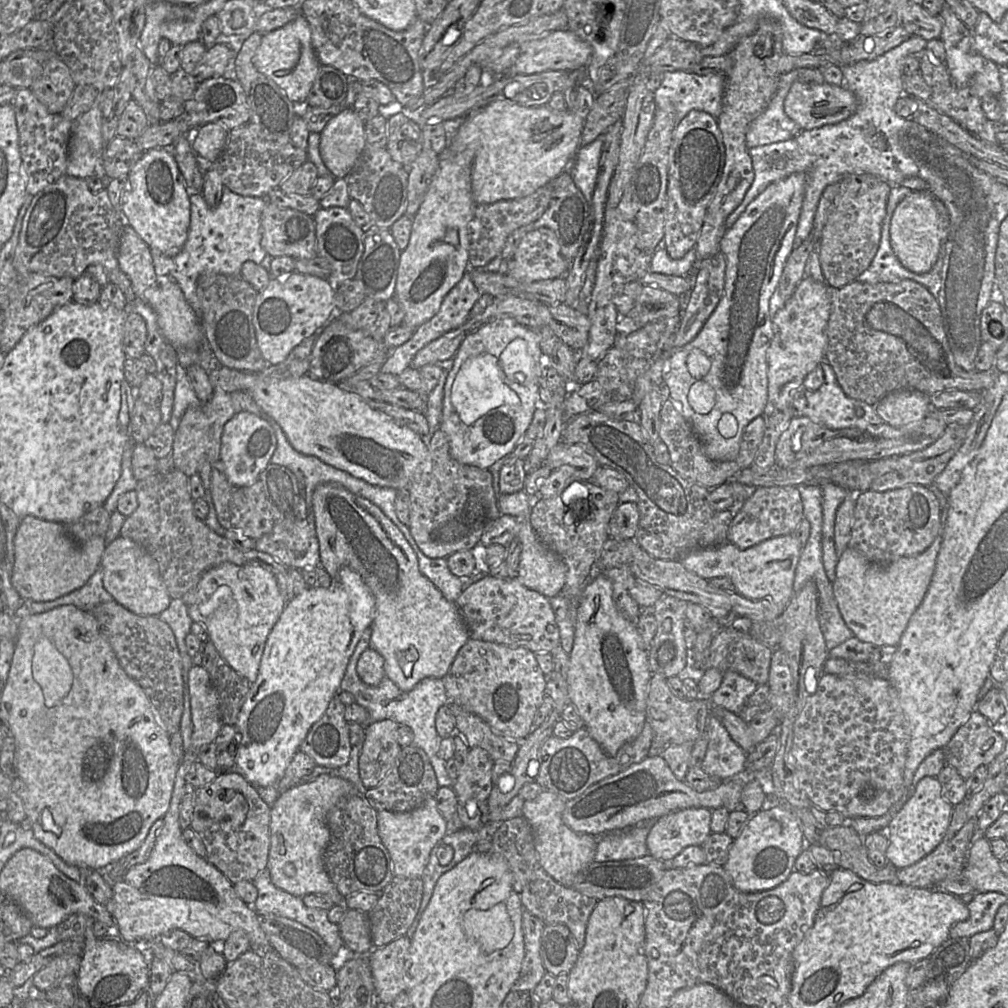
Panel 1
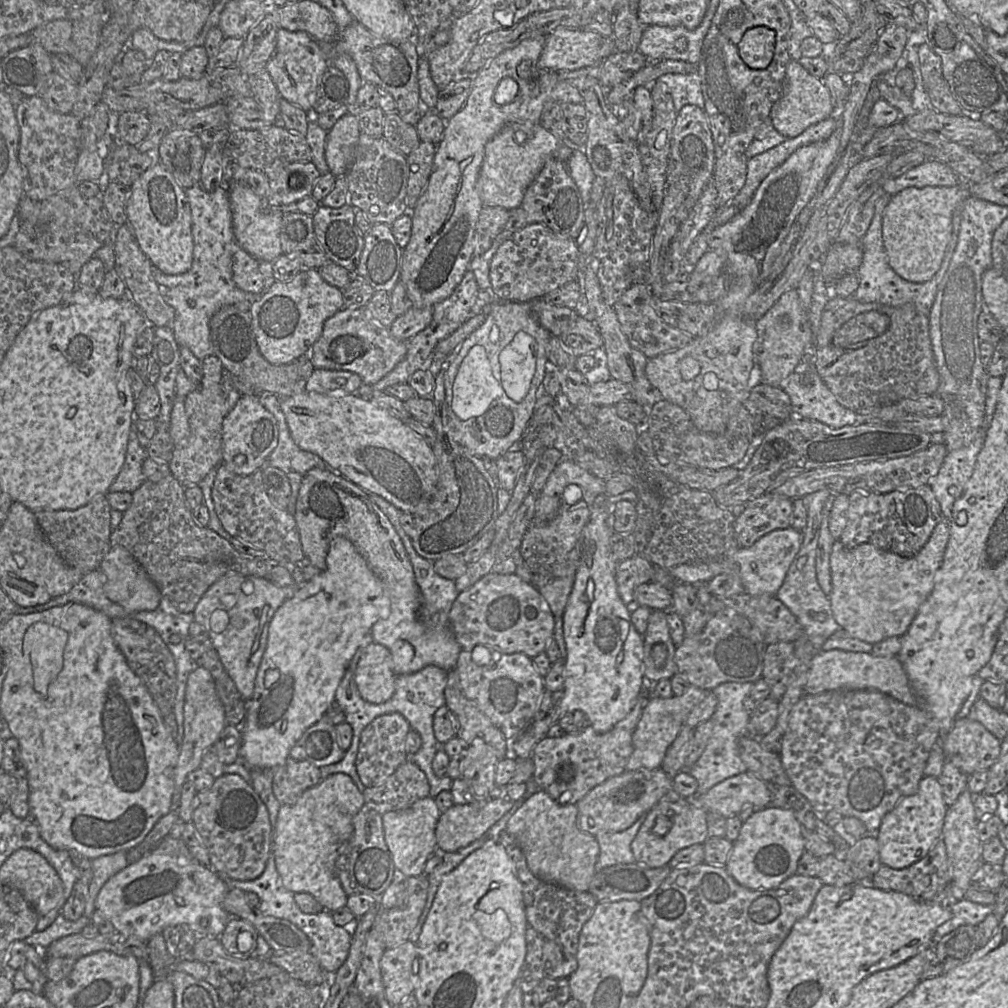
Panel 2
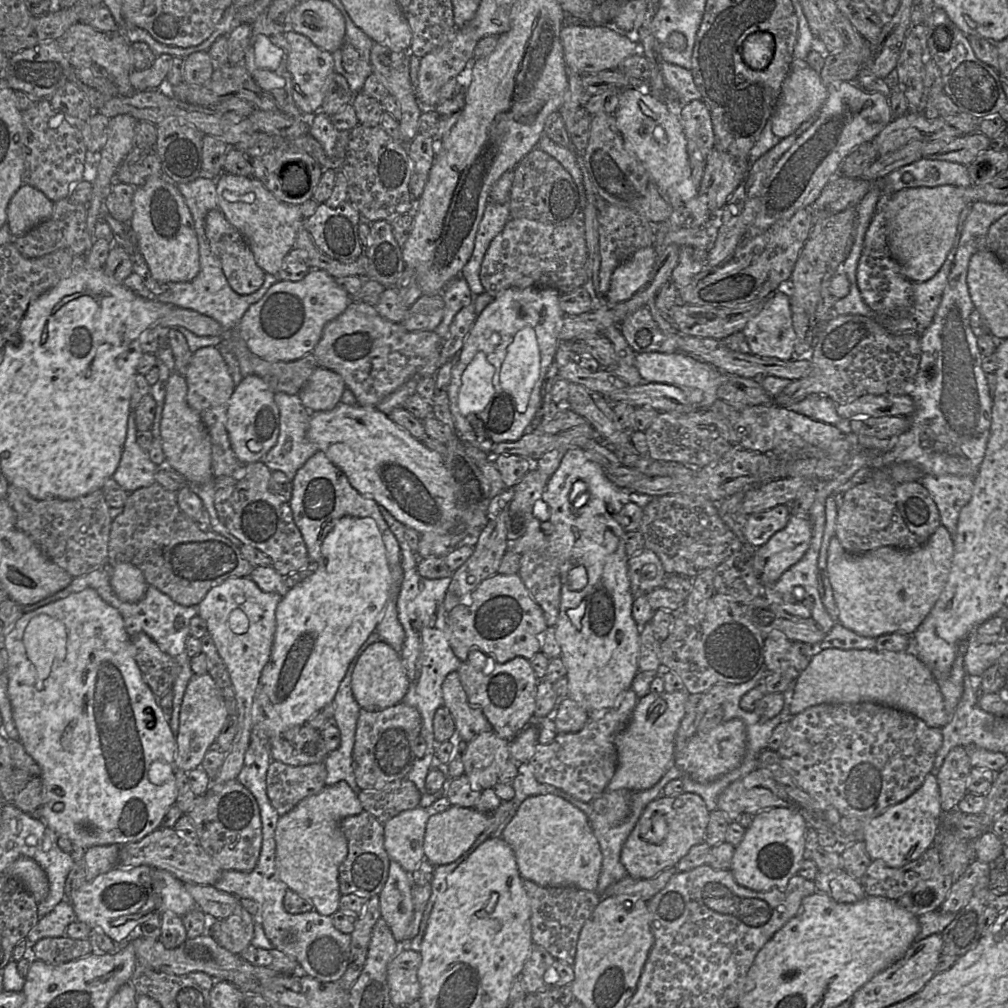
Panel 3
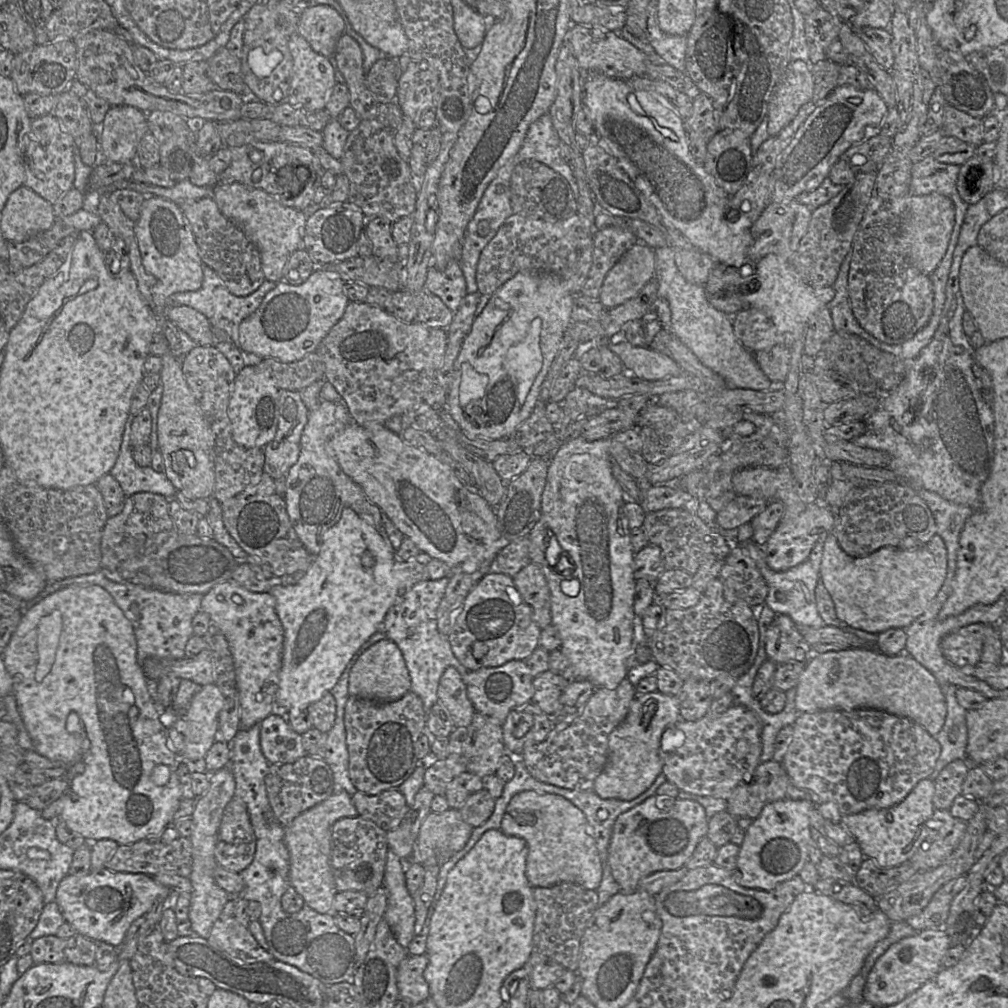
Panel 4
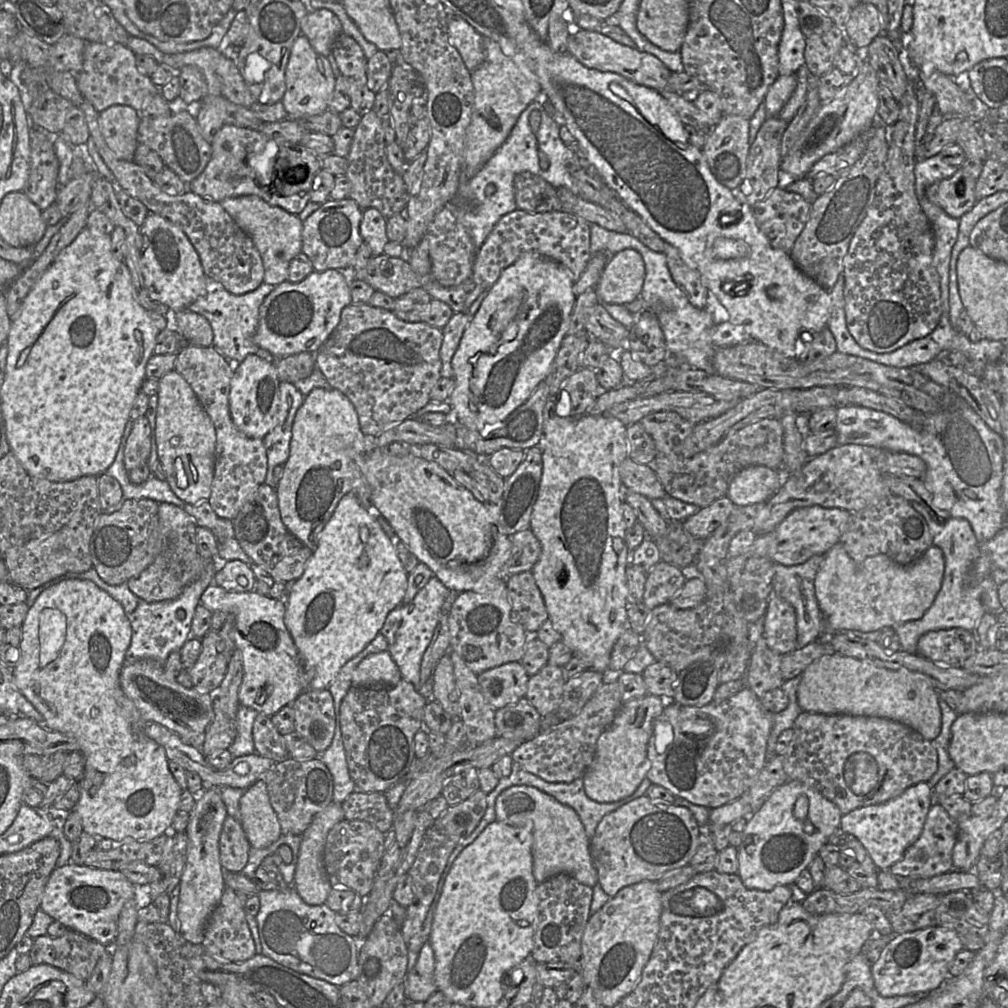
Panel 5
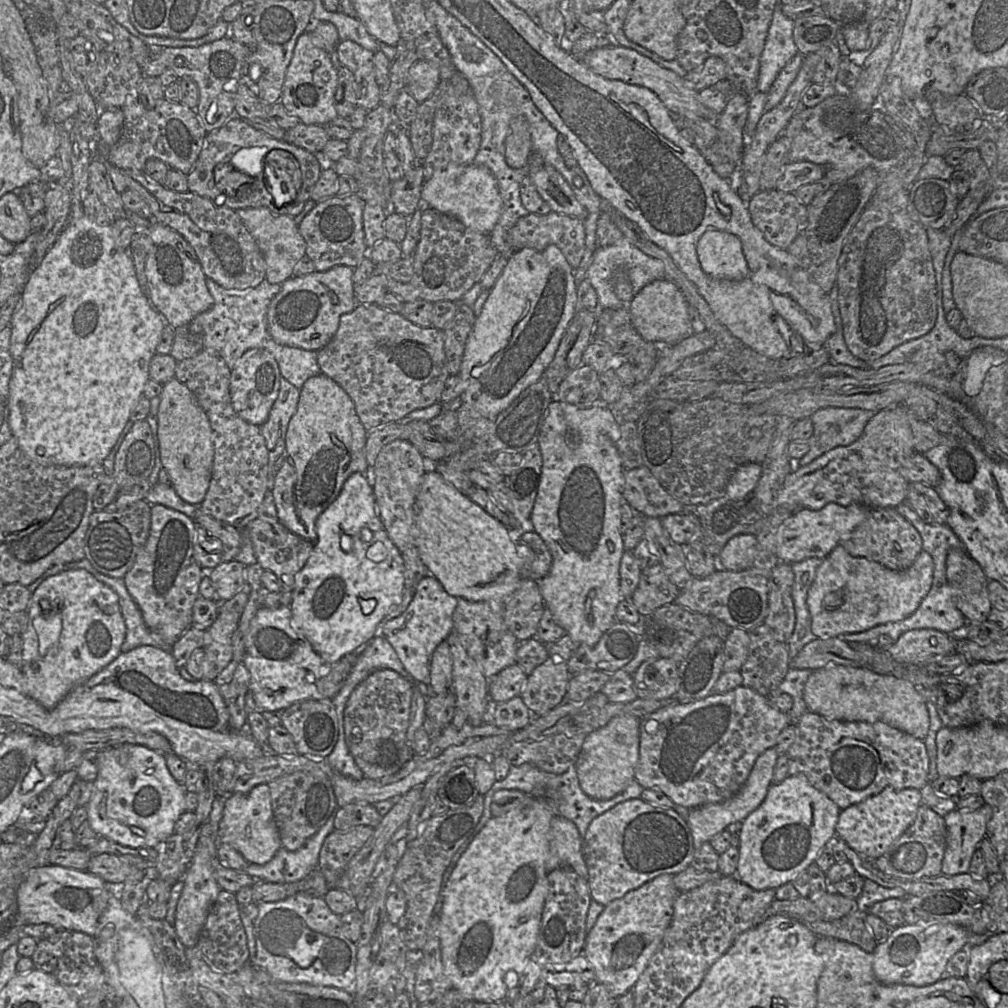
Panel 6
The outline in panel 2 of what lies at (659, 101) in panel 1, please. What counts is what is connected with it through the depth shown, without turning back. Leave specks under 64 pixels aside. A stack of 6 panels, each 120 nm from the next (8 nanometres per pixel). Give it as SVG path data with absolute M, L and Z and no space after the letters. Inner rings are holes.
M697 72L688 74L668 73L660 76L656 83L671 94L676 113L685 105L705 108L705 100L701 89L701 80Z

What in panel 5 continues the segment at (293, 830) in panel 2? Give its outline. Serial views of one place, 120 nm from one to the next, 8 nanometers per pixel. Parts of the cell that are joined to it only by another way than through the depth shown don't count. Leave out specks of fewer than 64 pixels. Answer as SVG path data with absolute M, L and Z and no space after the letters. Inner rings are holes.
M332 801L314 816L310 826L302 834L293 886L303 901L309 905L325 904L332 888L324 868L324 847L329 831L343 819L342 804Z

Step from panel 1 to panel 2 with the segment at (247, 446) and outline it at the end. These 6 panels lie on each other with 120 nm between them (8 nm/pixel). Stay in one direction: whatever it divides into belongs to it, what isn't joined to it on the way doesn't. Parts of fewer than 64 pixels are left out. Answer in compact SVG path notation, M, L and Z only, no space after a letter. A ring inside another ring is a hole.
M260 394L242 395L228 412L222 425L223 464L242 476L248 476L263 467L278 443L278 425L275 416L259 400Z

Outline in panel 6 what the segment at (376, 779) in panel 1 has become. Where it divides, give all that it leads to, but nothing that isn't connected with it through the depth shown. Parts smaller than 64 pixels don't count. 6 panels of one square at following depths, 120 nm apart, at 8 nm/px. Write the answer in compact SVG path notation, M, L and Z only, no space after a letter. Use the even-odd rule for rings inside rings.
M379 669L350 694L344 709L345 742L365 778L397 773L414 755L406 744L414 683L391 669Z

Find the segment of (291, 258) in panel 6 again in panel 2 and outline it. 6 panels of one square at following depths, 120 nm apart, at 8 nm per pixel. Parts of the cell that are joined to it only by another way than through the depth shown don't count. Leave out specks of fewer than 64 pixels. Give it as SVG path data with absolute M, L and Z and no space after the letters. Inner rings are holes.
M245 182L228 185L233 233L238 245L258 261L274 262L281 254L280 232L283 212L280 206L270 206Z

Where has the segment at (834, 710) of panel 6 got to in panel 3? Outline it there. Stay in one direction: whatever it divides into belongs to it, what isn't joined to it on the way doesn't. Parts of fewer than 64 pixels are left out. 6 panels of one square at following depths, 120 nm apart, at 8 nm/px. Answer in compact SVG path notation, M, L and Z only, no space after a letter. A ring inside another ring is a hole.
M830 648L815 654L786 696L789 716L820 704L876 703L909 713L929 727L943 728L951 720L939 684L929 668L910 652Z

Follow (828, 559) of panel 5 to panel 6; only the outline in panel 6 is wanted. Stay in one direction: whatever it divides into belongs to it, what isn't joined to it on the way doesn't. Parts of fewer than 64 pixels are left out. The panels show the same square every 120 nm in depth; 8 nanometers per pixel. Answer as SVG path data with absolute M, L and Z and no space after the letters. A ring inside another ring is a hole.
M839 544L823 559L808 591L811 630L818 639L829 639L903 620L918 608L931 589L933 572L933 559L924 550L911 567L894 571L876 561L853 557Z

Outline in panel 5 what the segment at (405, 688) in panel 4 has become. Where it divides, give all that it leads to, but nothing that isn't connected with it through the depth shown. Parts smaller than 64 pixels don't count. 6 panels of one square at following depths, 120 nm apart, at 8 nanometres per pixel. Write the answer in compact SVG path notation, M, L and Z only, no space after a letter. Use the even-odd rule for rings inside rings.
M389 651L370 654L356 667L352 686L396 685L402 679L401 672Z

